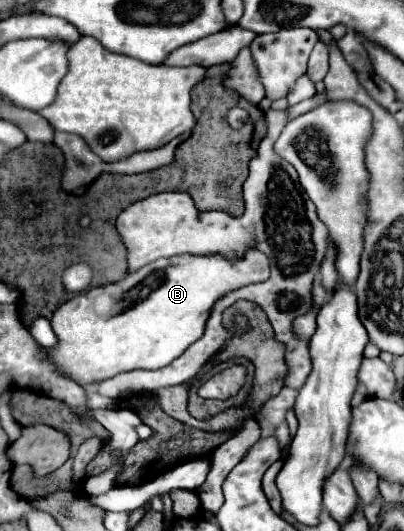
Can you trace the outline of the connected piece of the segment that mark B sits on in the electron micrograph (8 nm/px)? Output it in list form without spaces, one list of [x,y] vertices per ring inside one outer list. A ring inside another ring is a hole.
[[[247,251],[237,263],[221,255],[157,259],[117,283],[89,289],[61,303],[51,319],[57,343],[43,351],[49,363],[81,385],[125,371],[161,369],[201,337],[209,311],[221,295],[265,279],[269,279],[269,259],[261,251]]]

